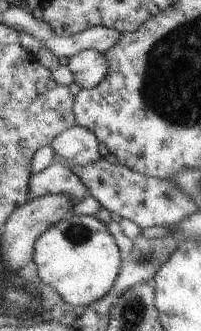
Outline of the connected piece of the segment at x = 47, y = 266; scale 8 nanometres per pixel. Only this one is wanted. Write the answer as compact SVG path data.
M73 214L50 226L36 240L32 261L37 265L42 284L55 288L63 301L82 310L113 288L123 256L105 224L95 216Z

